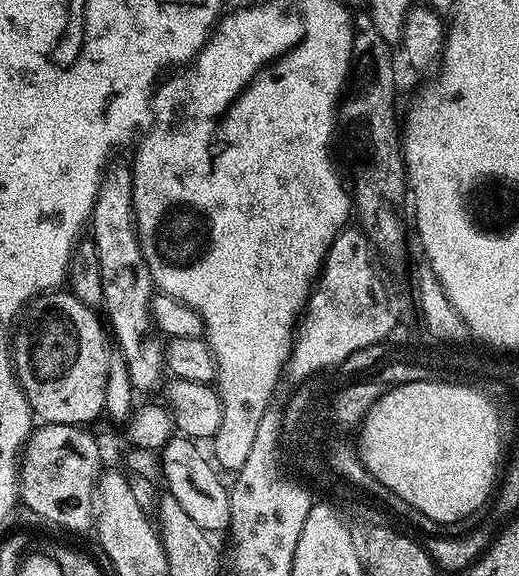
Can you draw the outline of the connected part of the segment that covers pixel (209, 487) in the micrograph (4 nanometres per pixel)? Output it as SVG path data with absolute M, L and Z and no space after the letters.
M183 434L173 435L162 447L158 464L162 469L163 483L164 480L168 483L167 495L178 498L178 506L182 506L182 510L186 510L186 514L190 514L190 518L194 518L194 522L198 522L204 532L217 534L229 527L230 488L227 483L220 481L221 473L214 467L213 461L207 455L204 457L196 446L198 444L195 439L189 439Z

